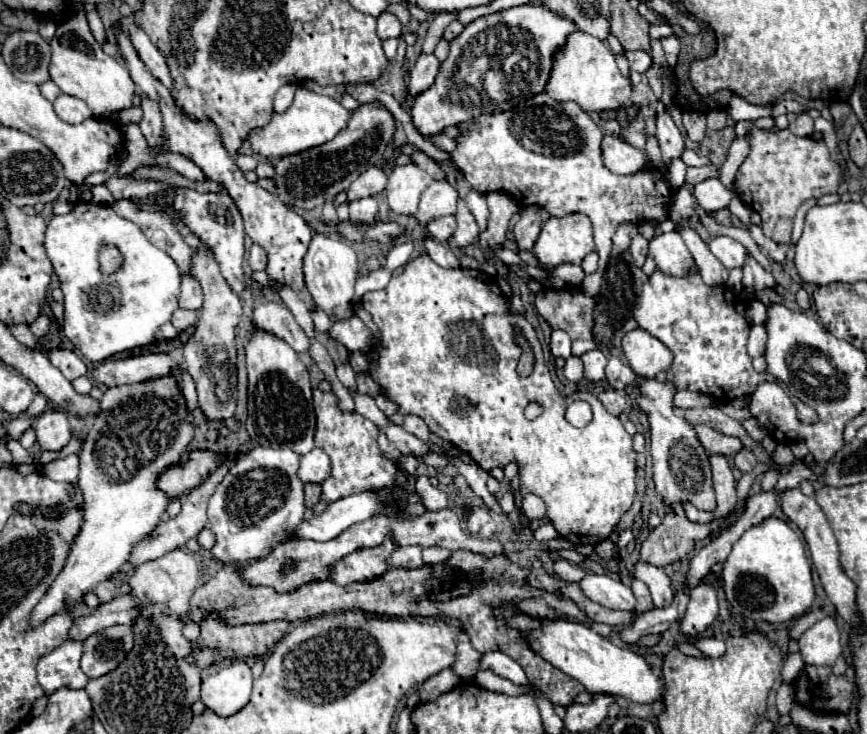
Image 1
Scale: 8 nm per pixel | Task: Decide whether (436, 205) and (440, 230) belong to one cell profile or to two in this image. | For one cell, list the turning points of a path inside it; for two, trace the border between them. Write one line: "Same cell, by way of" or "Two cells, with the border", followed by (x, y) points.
Two cells, with the border (426, 229), (426, 223), (432, 222), (434, 219), (442, 218), (443, 216), (448, 215), (455, 215)

